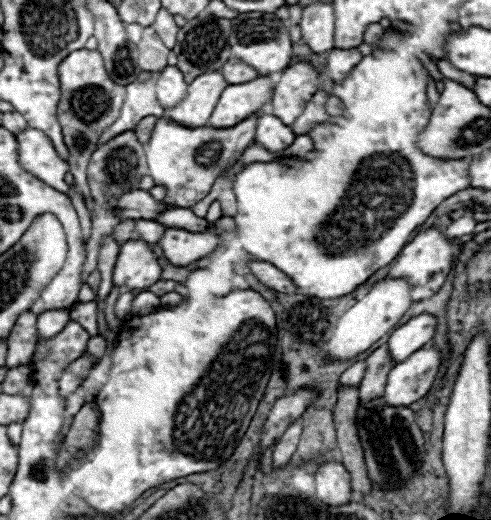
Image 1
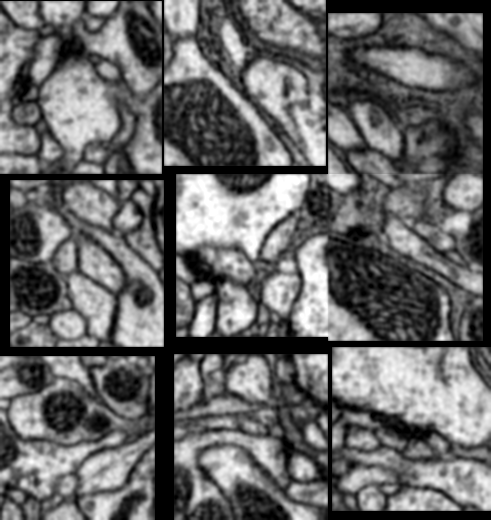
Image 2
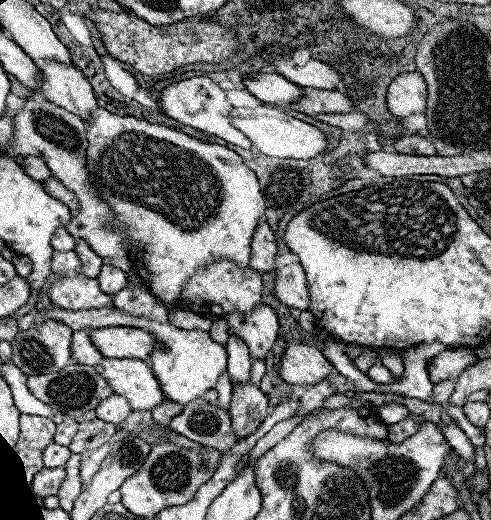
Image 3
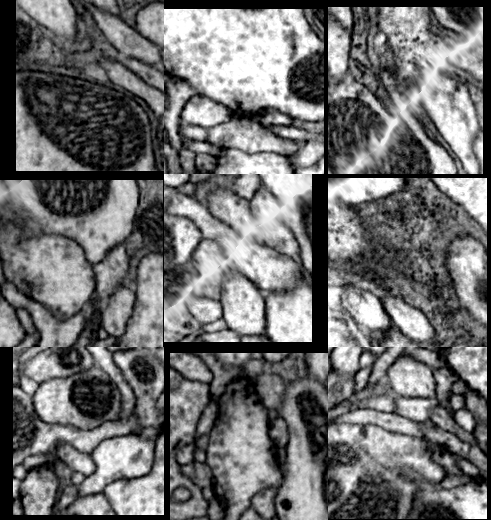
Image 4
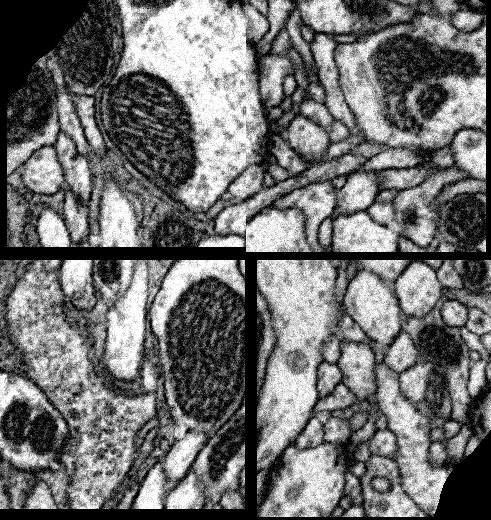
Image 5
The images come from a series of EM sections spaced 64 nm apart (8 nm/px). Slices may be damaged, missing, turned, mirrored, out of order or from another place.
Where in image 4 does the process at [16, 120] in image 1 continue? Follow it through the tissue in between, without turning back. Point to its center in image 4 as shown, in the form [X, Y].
[79, 462]

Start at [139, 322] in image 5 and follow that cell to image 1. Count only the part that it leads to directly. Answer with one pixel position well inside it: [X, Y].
[425, 262]

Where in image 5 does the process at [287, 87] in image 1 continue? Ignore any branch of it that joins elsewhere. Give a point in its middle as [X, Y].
[357, 358]

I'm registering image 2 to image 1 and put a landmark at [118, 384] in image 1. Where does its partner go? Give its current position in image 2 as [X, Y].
[358, 383]

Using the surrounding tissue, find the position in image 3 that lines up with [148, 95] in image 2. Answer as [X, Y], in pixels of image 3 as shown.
[78, 166]

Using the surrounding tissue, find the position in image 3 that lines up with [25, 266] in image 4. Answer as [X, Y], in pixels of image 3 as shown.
[195, 296]

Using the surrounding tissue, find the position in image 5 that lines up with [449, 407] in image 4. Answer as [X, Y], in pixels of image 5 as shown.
[293, 102]

